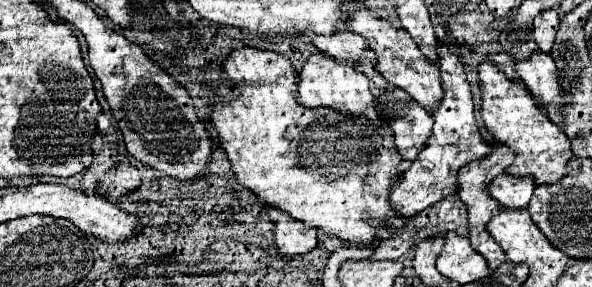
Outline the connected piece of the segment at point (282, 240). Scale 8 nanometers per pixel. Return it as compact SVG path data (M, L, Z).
M280 214L274 228L276 246L282 254L288 254L288 256L306 254L312 248L316 248L316 234L318 230L306 226L304 222L294 220L288 214Z

